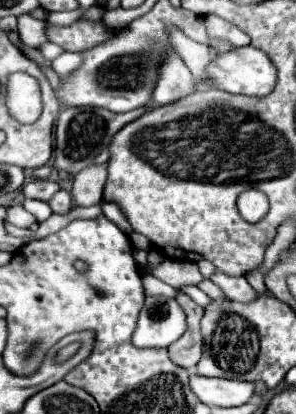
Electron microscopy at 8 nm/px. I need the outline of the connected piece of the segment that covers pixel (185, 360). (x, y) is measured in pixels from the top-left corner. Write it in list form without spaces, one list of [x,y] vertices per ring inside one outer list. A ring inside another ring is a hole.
[[[179,292],[175,296],[175,300],[187,314],[187,330],[177,342],[173,342],[169,346],[169,358],[181,368],[195,368],[203,354],[203,338],[201,338],[201,326],[199,326],[201,318],[203,318],[203,308],[197,306],[183,292]]]

